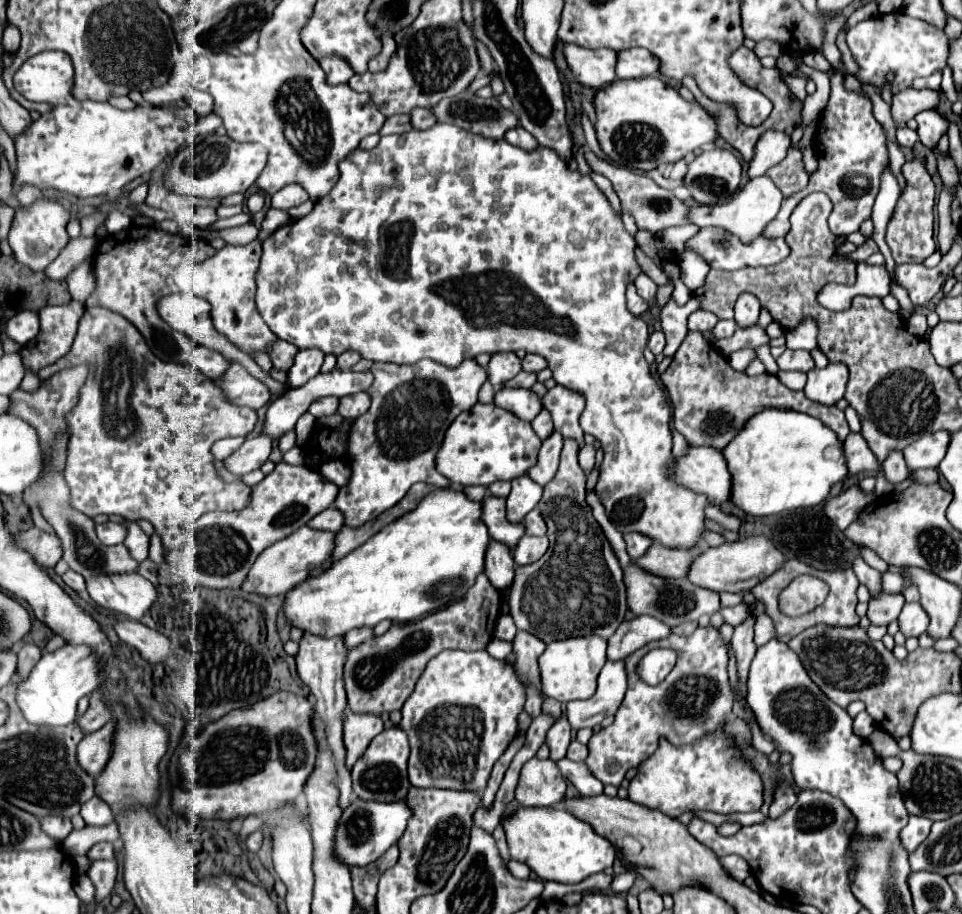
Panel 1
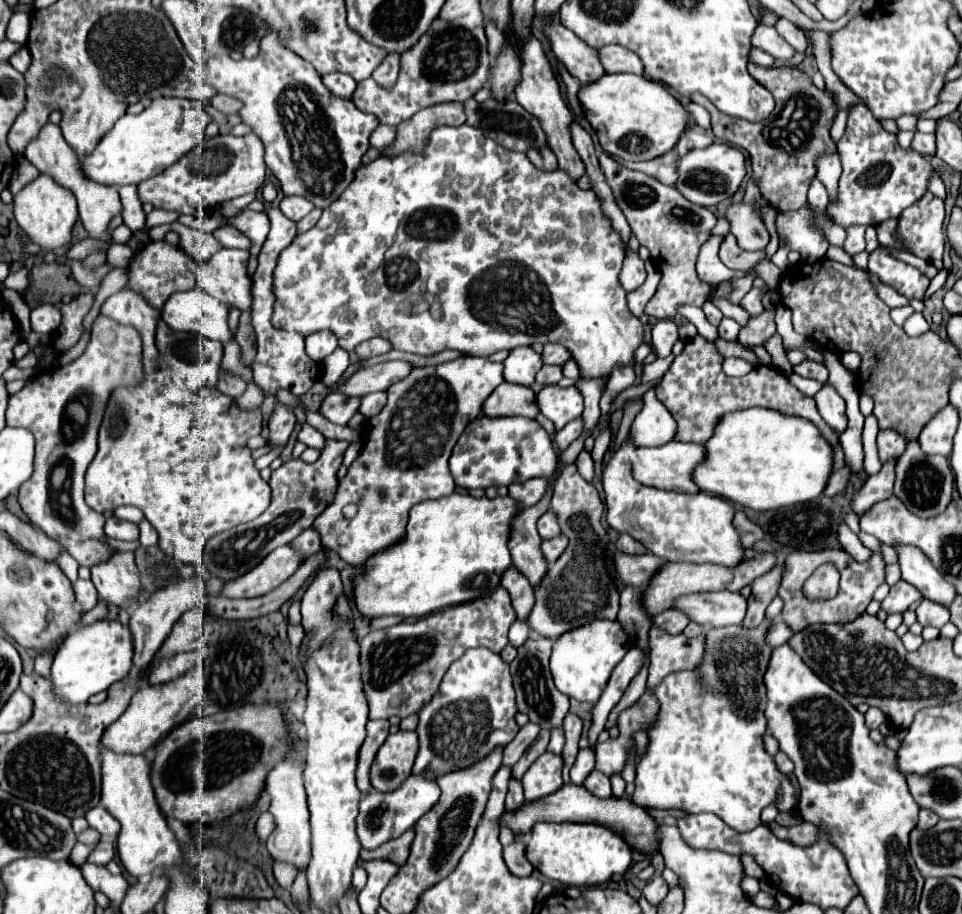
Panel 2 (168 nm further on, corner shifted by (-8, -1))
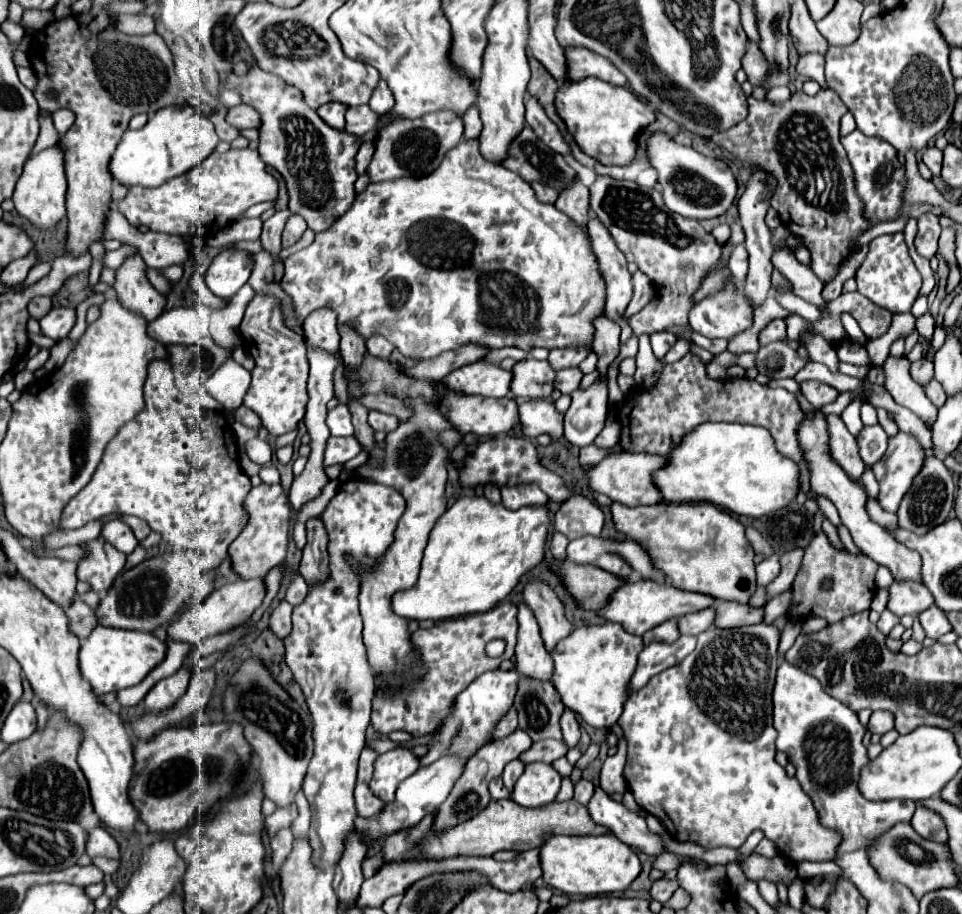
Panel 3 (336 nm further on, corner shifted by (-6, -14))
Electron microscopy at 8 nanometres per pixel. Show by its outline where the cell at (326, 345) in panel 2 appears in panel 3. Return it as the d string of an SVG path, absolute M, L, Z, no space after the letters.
M323 308L307 316L307 322L303 322L303 336L307 344L311 344L313 348L321 348L331 356L337 356L341 336L339 336L333 312Z

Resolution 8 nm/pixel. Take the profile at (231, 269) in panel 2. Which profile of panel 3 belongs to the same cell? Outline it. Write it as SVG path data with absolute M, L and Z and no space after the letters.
M229 248L213 258L209 270L205 272L205 282L215 296L233 298L237 290L249 280L249 274L251 274L249 252Z

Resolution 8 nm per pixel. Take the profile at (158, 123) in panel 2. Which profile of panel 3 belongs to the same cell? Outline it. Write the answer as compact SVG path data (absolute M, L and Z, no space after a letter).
M167 106L163 110L157 110L153 118L141 128L141 130L127 130L117 144L111 162L109 162L109 172L111 176L131 188L131 186L141 186L141 188L155 188L165 184L167 180L195 168L203 158L207 158L219 138L215 134L215 128L211 120L201 114L193 106Z

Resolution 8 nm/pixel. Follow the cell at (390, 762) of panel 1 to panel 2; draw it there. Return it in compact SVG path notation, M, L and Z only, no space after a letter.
M399 731L389 735L371 765L371 787L377 791L397 789L411 775L417 749L419 745L415 731Z

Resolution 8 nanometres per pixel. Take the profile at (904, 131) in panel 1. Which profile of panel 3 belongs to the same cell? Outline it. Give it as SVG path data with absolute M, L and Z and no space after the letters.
M929 146L929 148L925 148L923 150L923 162L925 162L925 166L933 172L933 174L939 174L941 172L941 162L943 162L943 154L941 154L941 150L937 150L935 146Z

